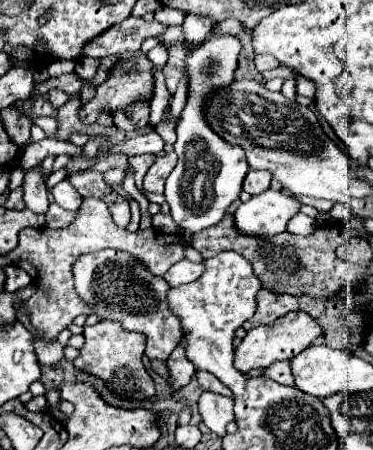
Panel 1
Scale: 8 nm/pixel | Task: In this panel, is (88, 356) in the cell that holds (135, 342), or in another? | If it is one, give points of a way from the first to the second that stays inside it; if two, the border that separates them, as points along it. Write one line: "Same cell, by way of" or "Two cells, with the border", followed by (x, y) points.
Same cell, by way of (114, 350)

